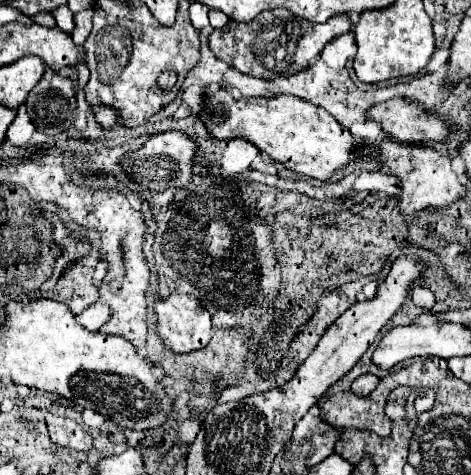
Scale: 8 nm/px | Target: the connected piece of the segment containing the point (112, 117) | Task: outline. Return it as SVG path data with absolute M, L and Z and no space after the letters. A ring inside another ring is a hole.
M92 106L92 112L94 112L94 120L96 124L100 124L100 128L106 128L106 130L112 130L116 126L120 126L120 114L108 106Z

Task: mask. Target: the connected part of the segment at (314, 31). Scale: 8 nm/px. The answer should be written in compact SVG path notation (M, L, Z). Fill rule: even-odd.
M266 10L252 22L230 20L224 28L216 28L208 36L212 54L242 74L272 80L274 76L292 76L318 60L324 46L338 34L350 30L346 16L332 16L324 24L300 20L288 10Z

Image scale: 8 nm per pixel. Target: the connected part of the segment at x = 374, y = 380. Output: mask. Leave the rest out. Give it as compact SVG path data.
M364 374L364 376L358 376L354 382L352 382L352 392L354 394L364 394L368 396L376 386L378 386L380 378L374 376L374 374Z

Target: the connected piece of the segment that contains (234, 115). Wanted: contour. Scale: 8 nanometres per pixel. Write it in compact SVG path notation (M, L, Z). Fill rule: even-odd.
M210 88L204 94L202 106L204 110L198 114L198 118L214 138L244 138L274 162L282 162L286 168L318 180L328 180L336 170L350 162L350 154L358 146L370 144L364 138L354 138L348 128L344 128L328 110L294 96L252 96L236 100L226 88Z

